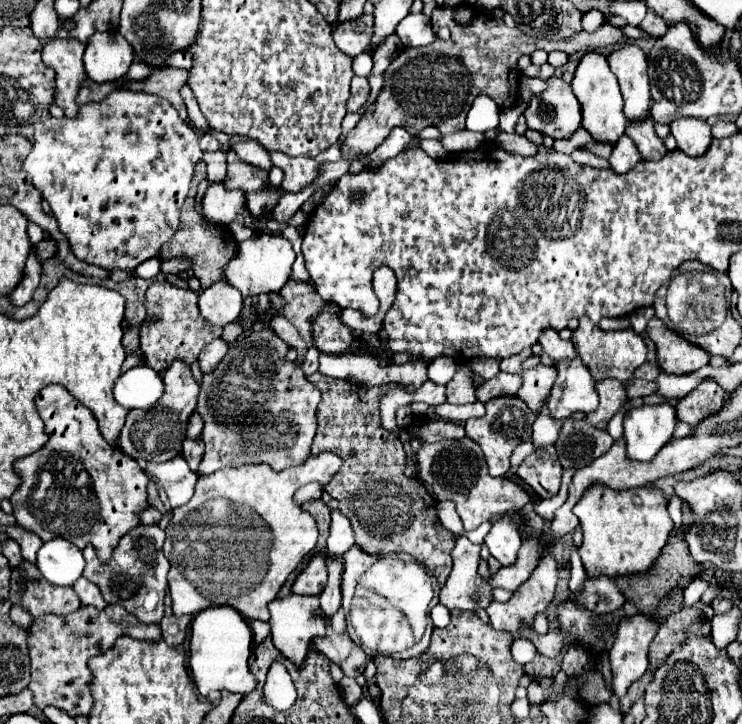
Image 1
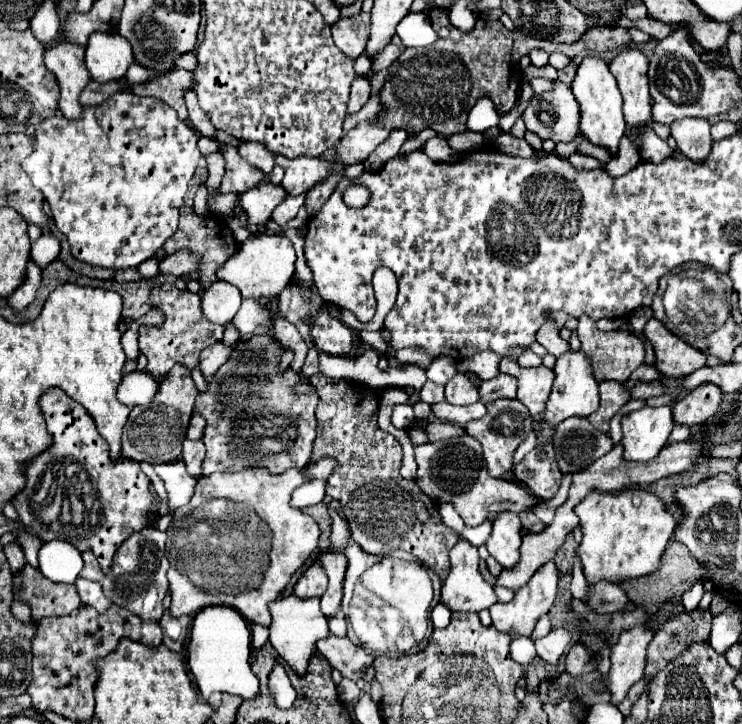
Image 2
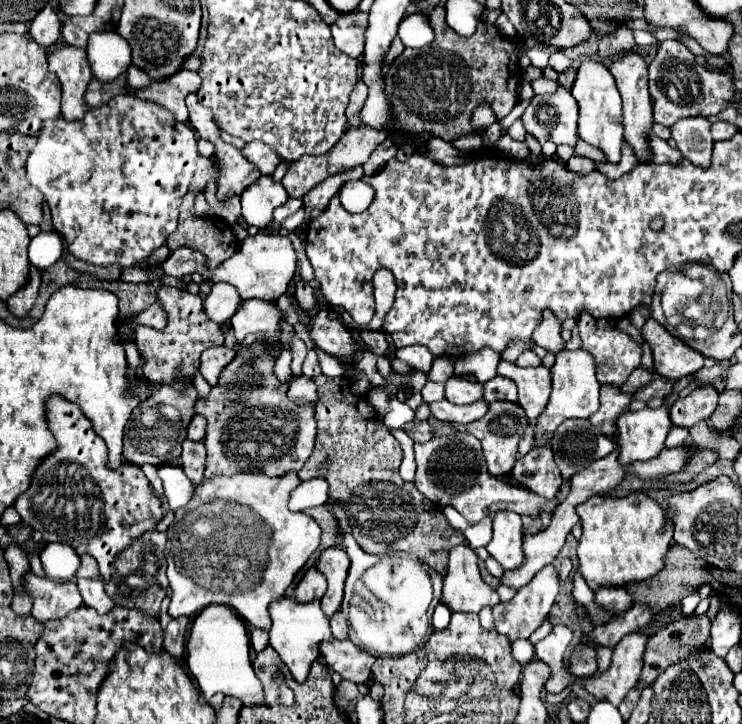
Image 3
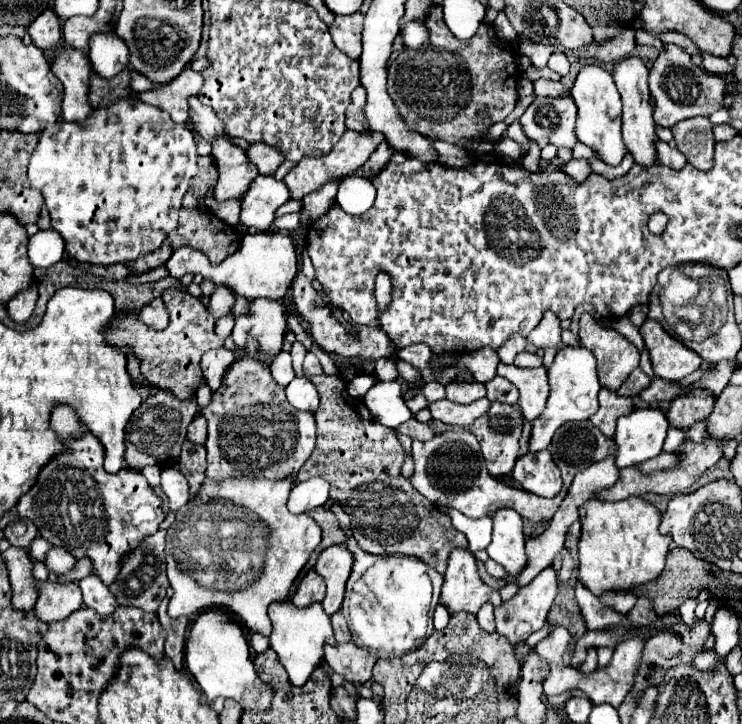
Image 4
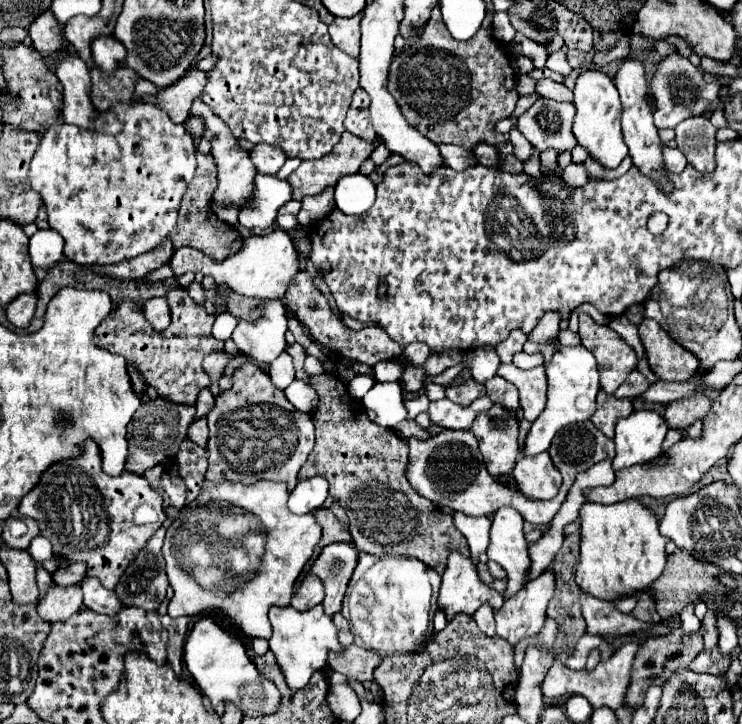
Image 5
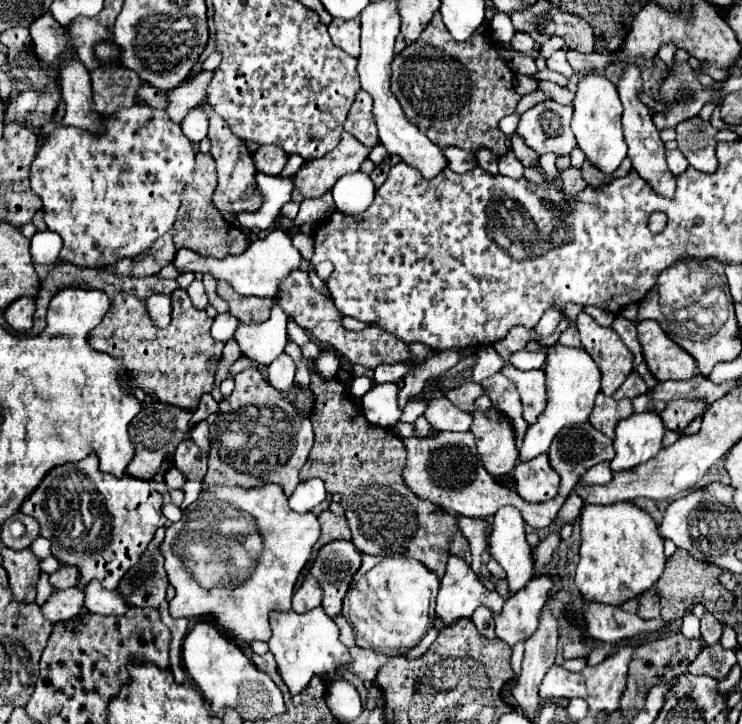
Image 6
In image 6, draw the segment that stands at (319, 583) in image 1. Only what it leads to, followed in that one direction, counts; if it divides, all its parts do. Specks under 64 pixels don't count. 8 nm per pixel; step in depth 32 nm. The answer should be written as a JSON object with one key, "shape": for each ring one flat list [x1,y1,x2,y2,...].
{"shape":[[308,576,302,582,302,588,298,588,298,592,292,596,292,610,298,614,304,614,304,612,320,606,320,602,322,602,320,584,316,584,316,580,312,576]]}

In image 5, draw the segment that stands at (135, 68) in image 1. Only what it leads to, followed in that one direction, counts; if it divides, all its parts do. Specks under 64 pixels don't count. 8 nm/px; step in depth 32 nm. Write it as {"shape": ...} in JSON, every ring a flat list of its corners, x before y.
{"shape":[[140,78,140,80,136,82,136,96,138,96,138,98,144,98,144,96,154,96,156,92,158,92,158,88,156,88,154,84,150,84,148,80,142,80,142,78]]}

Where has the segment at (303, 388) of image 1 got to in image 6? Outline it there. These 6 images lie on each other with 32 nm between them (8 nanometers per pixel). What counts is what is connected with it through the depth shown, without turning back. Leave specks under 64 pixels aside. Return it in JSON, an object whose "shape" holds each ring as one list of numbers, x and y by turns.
{"shape":[[244,370,242,374,236,376,236,388,230,398,220,402,220,410,216,414,208,416,210,424,210,462,208,462,208,474,204,476,206,486,244,486,244,488,254,488,260,484,280,484,286,496,292,496,296,486,300,484,298,472,304,466,308,452,314,444,314,434,312,434,312,422,308,416,304,416,300,410,296,410,288,400,280,398,280,392,268,384,268,380,258,372,258,370]]}

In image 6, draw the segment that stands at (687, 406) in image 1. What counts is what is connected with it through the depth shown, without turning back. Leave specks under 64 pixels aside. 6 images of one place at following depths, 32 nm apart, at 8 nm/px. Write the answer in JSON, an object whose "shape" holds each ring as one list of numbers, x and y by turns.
{"shape":[[676,400,676,402,668,402,660,418,664,420,666,430,682,432,696,416,702,416,704,410,706,404,702,400]]}

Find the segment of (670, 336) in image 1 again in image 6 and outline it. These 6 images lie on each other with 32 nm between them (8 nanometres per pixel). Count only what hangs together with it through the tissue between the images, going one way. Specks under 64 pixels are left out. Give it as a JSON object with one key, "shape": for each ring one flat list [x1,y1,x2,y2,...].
{"shape":[[644,320,636,328,644,362,656,380,688,380,694,376,696,360,674,344,656,320]]}

